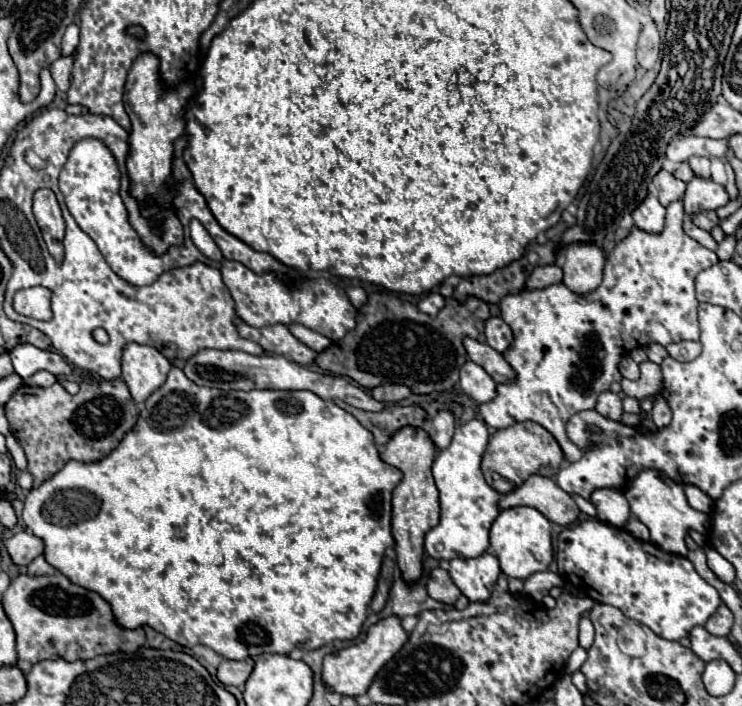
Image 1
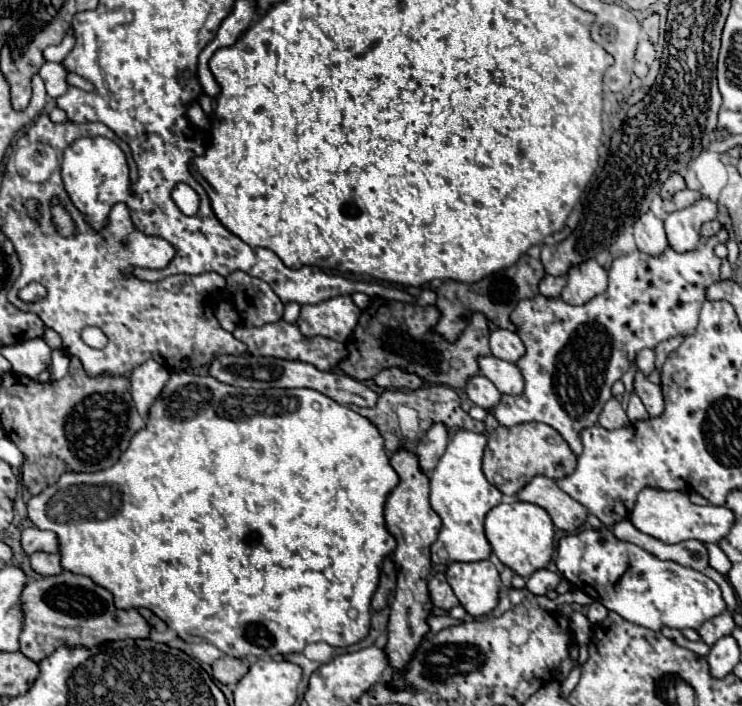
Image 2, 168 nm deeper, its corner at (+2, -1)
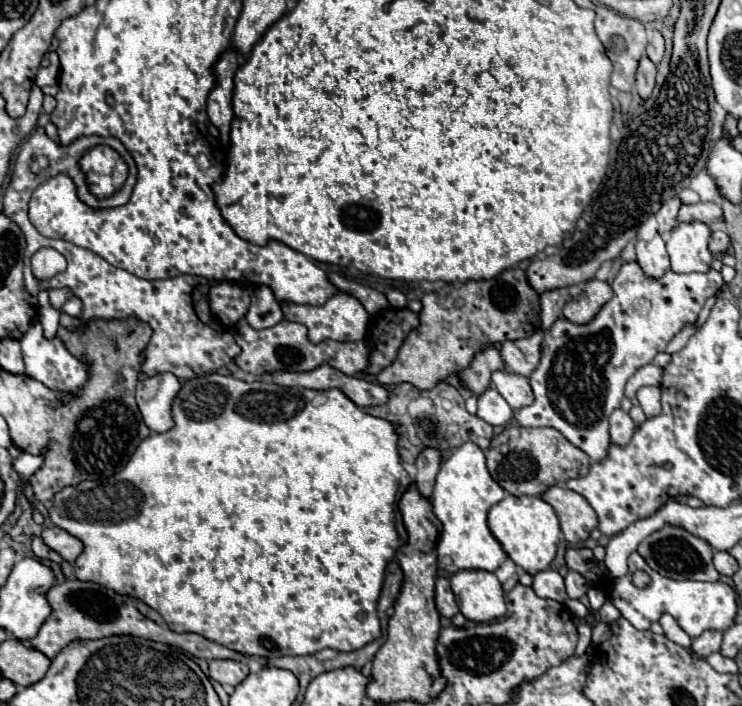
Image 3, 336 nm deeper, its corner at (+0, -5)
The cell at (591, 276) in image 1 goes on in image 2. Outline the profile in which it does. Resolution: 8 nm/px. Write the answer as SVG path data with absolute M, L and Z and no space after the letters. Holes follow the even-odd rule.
M592 258L572 266L566 274L566 288L562 290L562 300L568 304L584 304L590 298L602 294L608 284L606 270Z

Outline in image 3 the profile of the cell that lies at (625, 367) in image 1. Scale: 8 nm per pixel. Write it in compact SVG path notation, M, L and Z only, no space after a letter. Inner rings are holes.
M658 386L640 388L636 396L638 396L638 402L640 402L640 406L648 418L660 414L660 388Z

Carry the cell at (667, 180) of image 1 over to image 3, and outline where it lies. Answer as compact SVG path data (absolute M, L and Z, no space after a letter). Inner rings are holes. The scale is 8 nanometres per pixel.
M698 202L698 204L690 204L690 206L682 206L680 214L678 214L680 222L706 222L708 226L714 220L722 220L722 208L714 202Z

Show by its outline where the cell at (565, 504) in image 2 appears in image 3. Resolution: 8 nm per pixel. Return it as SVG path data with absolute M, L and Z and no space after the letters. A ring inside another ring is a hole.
M550 486L542 498L556 510L562 534L568 542L576 544L588 540L590 532L598 526L596 512L582 494L566 486Z

